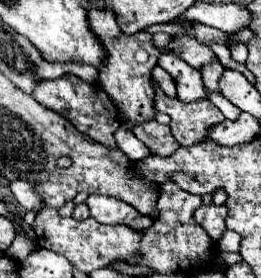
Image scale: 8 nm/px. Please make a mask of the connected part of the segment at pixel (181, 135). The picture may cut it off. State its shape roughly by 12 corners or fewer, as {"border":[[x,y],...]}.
{"border":[[159,89],[155,107],[171,117],[183,147],[225,119],[211,101],[181,103]]}

